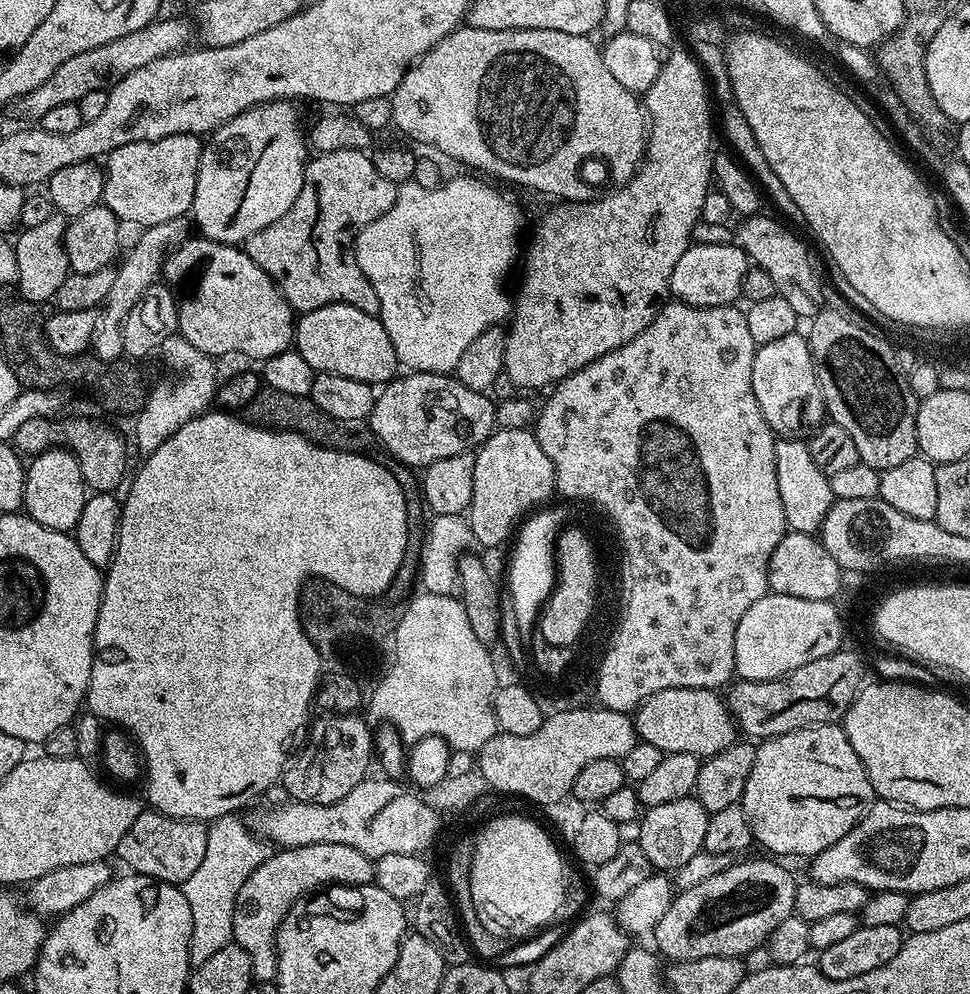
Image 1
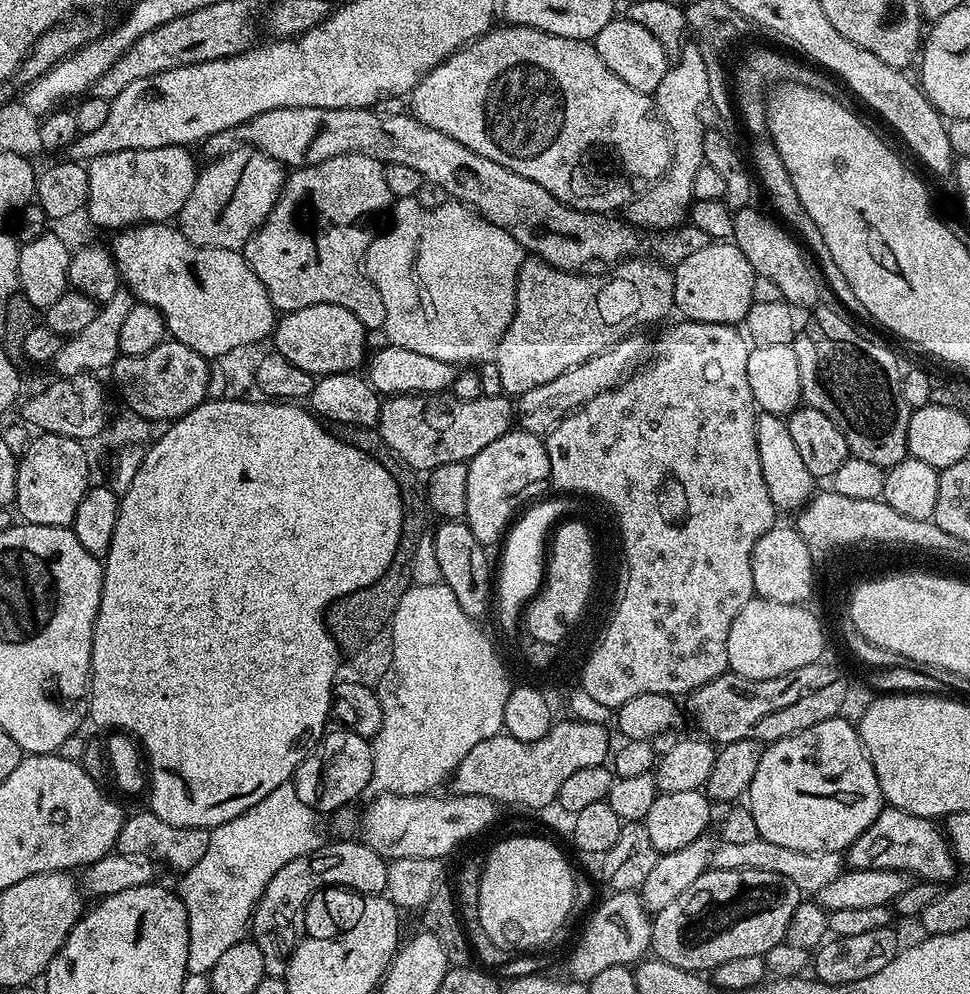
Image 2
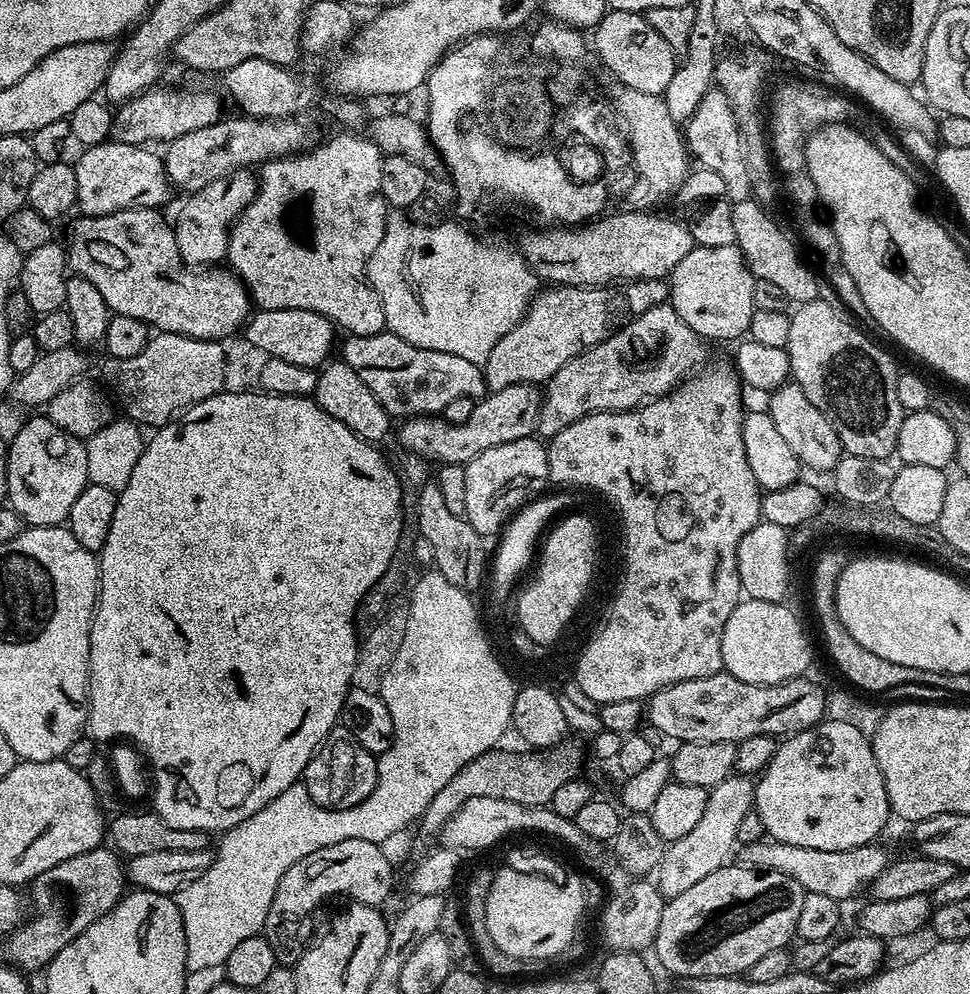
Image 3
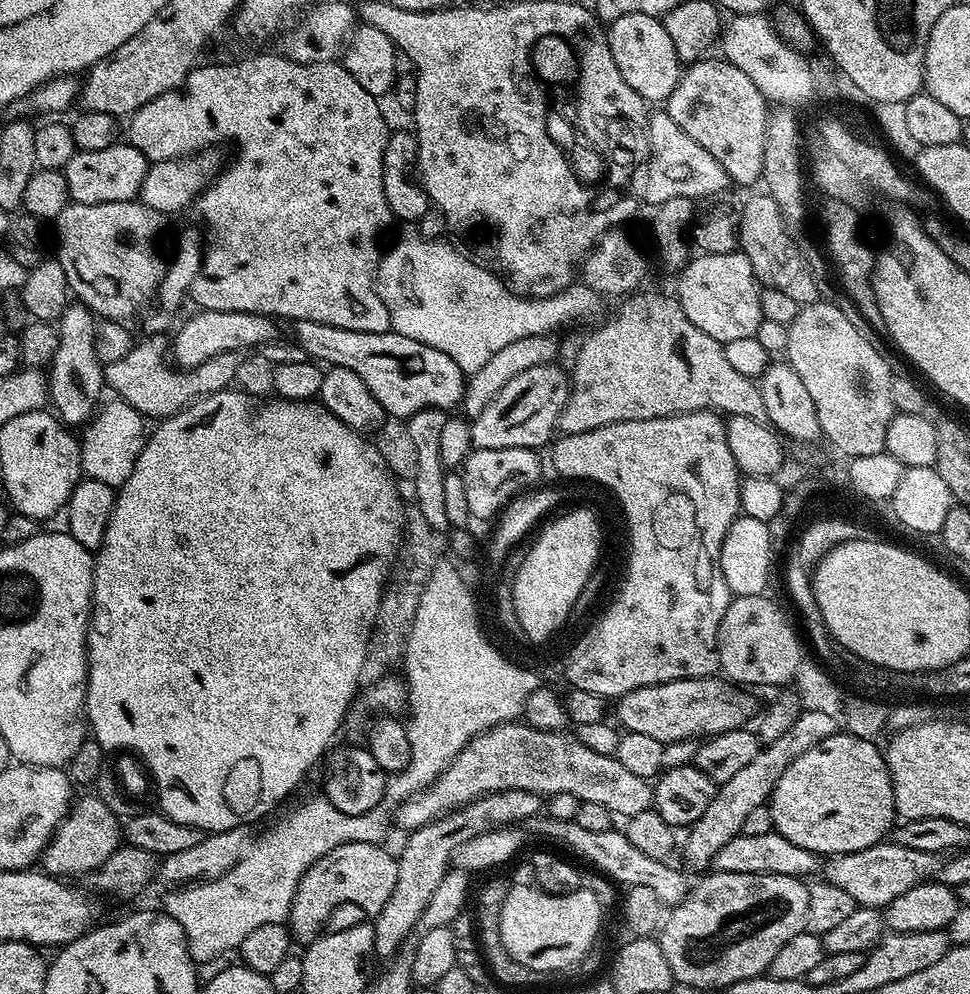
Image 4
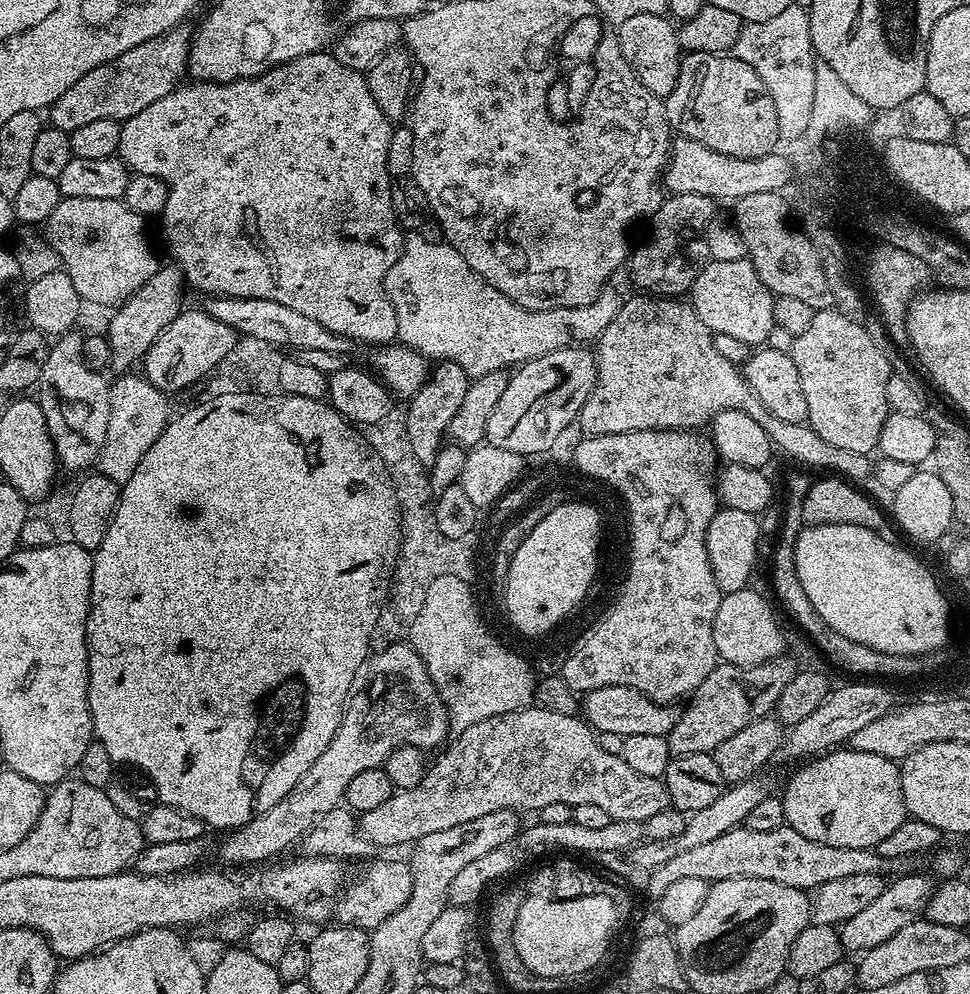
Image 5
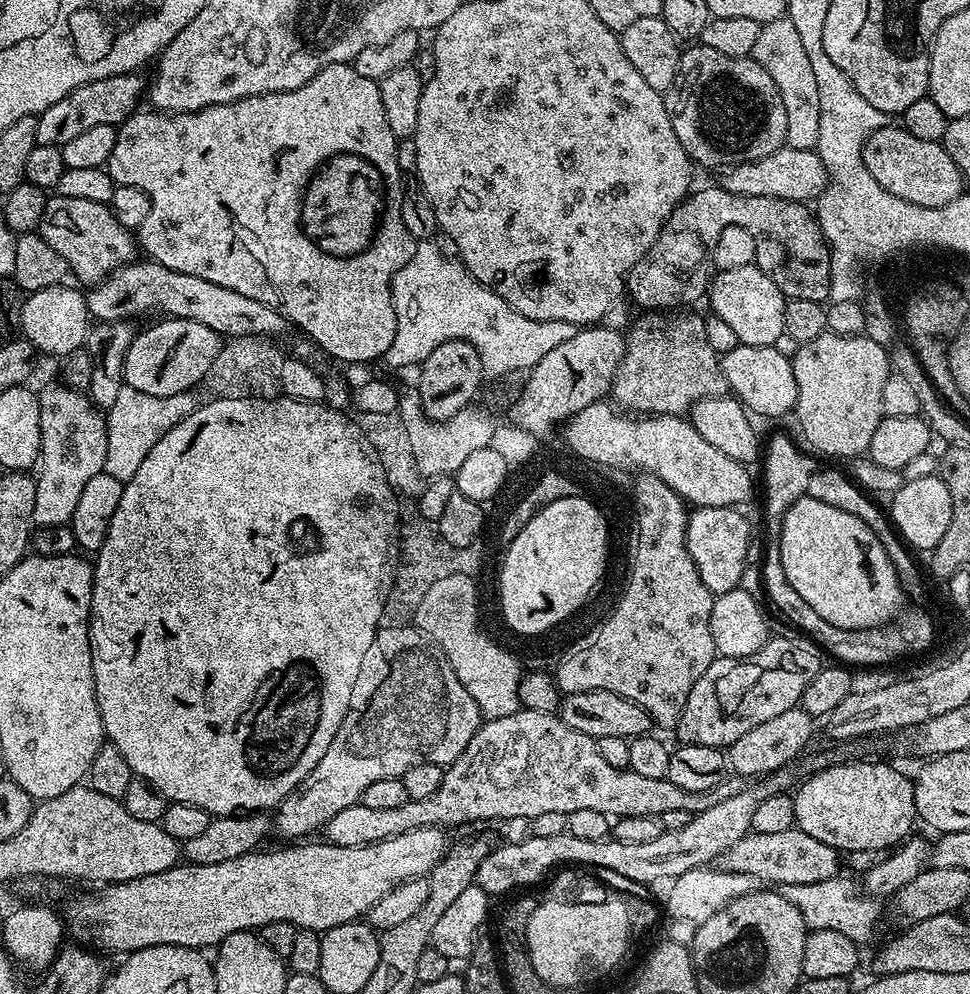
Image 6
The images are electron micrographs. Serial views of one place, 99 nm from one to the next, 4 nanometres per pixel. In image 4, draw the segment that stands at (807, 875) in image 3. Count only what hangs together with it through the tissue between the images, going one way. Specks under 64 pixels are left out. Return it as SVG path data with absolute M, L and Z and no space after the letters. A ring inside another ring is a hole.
M881 842L866 850L827 857L822 876L828 883L846 890L846 894L850 894L859 907L883 910L890 902L894 902L894 898L906 894L906 890L918 886L923 880L931 879L941 863L941 857L934 853L910 849L909 846L895 842Z

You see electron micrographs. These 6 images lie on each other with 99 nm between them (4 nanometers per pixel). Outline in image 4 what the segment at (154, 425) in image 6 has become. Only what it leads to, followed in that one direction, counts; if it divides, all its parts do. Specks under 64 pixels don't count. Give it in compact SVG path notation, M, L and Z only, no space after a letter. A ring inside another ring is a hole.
M112 398L106 404L88 421L83 429L84 436L79 437L80 471L87 479L106 482L106 486L119 490L126 478L130 478L134 462L138 462L138 454L144 449L146 417L119 398Z

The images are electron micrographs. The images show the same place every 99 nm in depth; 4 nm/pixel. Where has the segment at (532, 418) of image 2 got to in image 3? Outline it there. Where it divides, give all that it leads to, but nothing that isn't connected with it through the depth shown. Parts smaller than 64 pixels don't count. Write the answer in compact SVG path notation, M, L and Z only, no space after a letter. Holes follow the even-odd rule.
M665 302L646 310L646 314L633 316L631 320L621 324L613 336L588 348L581 356L575 356L562 370L558 370L543 385L540 413L536 423L535 435L550 438L566 426L578 422L578 418L586 418L595 412L628 412L631 408L639 408L650 400L658 400L668 395L672 389L688 379L697 370L709 363L705 341L673 310L671 303Z

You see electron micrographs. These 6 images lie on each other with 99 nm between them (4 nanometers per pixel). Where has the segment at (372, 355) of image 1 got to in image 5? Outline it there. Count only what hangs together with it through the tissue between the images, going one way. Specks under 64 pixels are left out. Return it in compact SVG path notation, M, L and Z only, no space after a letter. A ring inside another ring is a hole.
M199 307L190 308L181 310L178 318L174 318L174 322L162 330L142 361L144 379L165 394L180 392L183 388L198 383L203 376L210 375L215 368L217 371L223 365L226 354L234 350L238 339L238 333L226 326L226 322L218 322L218 318Z

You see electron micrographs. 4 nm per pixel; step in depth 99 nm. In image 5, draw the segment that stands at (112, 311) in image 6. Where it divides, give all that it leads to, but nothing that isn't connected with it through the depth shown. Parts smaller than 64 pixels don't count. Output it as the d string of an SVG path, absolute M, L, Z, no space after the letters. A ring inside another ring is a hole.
M208 296L202 304L203 311L208 312L218 322L226 322L241 337L249 336L255 340L261 340L272 345L273 348L287 350L293 348L293 353L306 354L302 352L344 352L350 348L350 341L344 336L336 336L332 330L326 330L326 326L321 326L319 322L314 322L314 318L309 318L307 314L302 314L290 306L282 306L282 302L270 302L266 298L234 298L233 296Z

